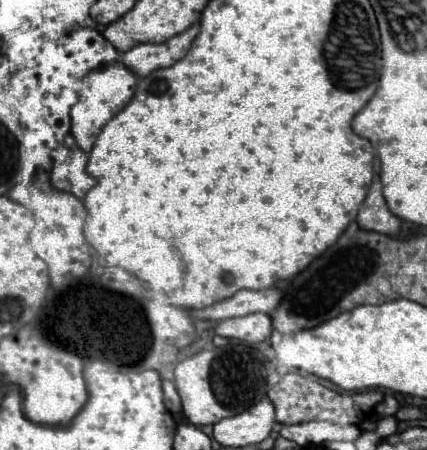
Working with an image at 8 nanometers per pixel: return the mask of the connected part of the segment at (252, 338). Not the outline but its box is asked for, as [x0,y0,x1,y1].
[216,313,272,343]

